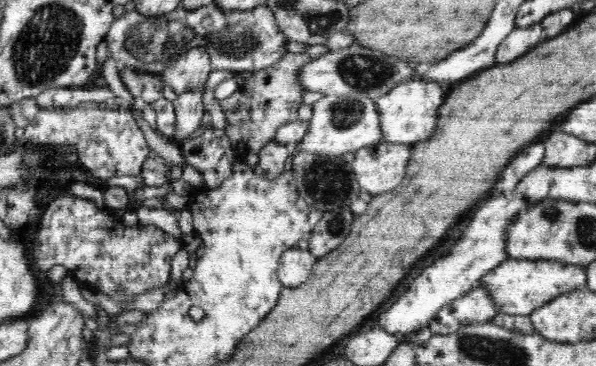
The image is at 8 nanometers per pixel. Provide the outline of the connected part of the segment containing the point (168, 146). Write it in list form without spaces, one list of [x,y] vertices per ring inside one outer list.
[[[131,103],[126,105],[132,113],[132,117],[136,120],[136,125],[144,134],[144,139],[146,139],[149,149],[154,150],[166,162],[168,161],[171,166],[184,166],[185,162],[181,154],[181,146],[174,144],[174,142],[160,135],[157,131],[155,132],[143,118],[141,109]]]

